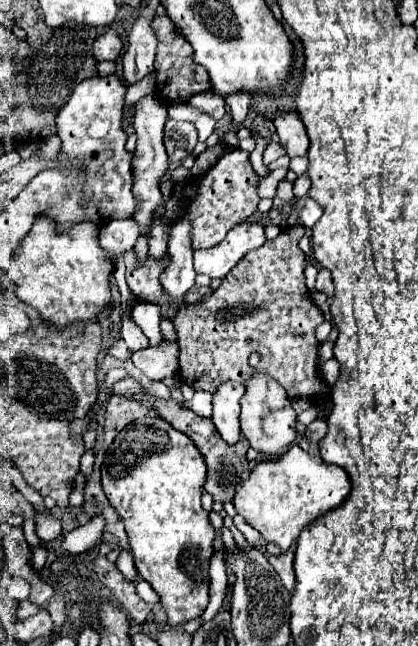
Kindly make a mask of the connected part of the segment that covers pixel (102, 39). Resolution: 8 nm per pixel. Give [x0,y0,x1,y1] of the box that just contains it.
[92,30,122,62]

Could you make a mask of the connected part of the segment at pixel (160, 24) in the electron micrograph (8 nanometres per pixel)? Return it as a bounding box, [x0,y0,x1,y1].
[154,16,210,104]

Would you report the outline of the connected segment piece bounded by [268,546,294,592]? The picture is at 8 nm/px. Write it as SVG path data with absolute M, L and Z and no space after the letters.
M294 546L286 554L270 556L268 558L270 566L278 572L278 576L282 578L282 582L284 582L284 586L286 586L288 592L294 590L294 568L292 568L292 560L294 560Z

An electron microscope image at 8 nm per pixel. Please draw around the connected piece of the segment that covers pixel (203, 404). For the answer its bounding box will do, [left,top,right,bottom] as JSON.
[190,392,212,418]

